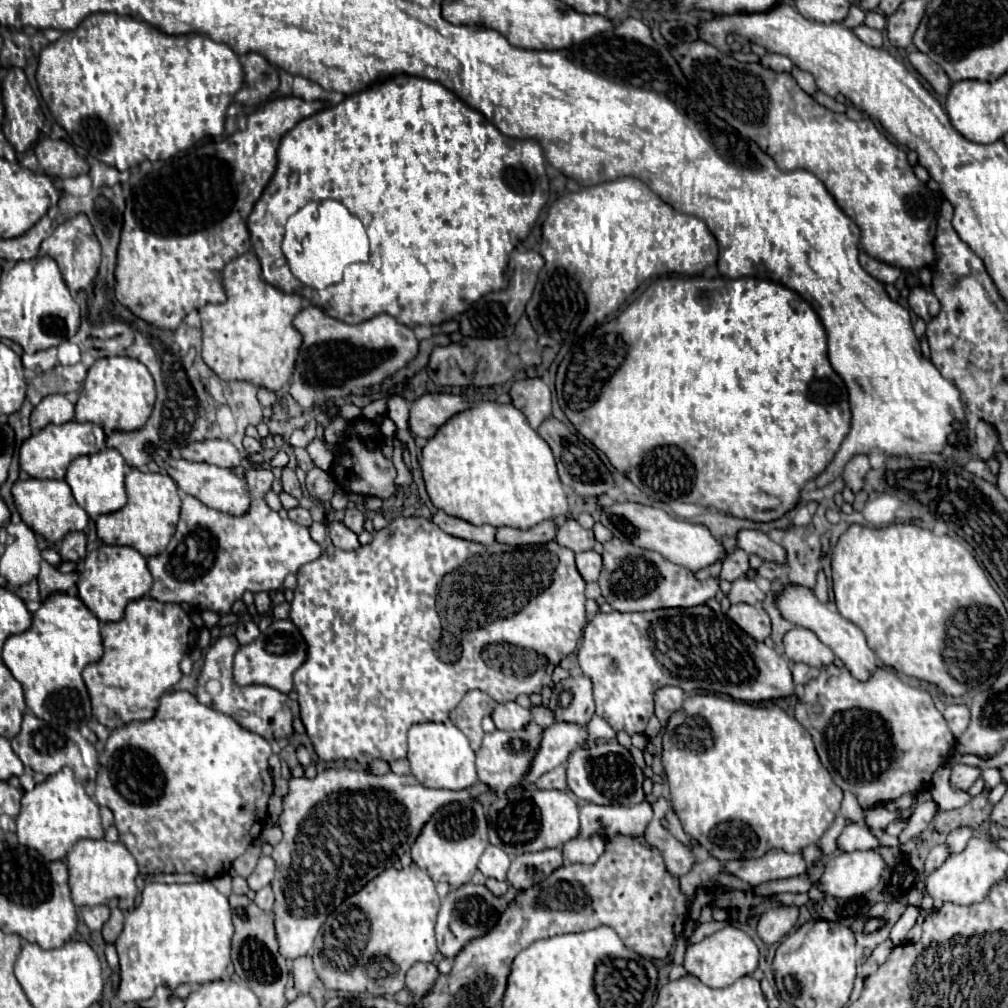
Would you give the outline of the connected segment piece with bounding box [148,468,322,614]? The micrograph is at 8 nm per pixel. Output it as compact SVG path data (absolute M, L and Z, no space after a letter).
M248 468L246 470L246 482L252 492L252 508L248 510L248 516L228 516L224 512L212 510L200 500L192 496L182 498L182 510L180 510L180 522L176 526L176 532L166 546L166 550L158 556L148 558L148 568L154 578L154 586L150 590L150 596L160 602L190 602L198 612L212 610L216 614L228 614L232 604L244 596L246 590L250 592L272 592L272 590L284 590L284 578L290 572L298 572L300 566L316 560L320 556L320 546L310 538L308 528L292 522L290 518L280 518L278 512L270 510L264 502L264 494L272 488L274 474L272 470L264 468Z

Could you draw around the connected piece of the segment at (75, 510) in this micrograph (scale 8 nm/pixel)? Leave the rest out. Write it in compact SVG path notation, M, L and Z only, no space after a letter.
M28 478L28 480L18 480L12 486L12 496L16 510L20 512L22 520L36 532L40 534L48 544L60 542L66 534L86 530L88 528L88 514L76 504L70 486L64 480L38 480L38 478Z

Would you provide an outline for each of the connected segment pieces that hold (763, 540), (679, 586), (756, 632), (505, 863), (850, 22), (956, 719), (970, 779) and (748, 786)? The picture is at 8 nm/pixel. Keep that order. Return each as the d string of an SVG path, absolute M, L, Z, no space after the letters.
M742 530L738 532L738 548L746 550L748 554L756 554L762 560L776 562L776 564L786 564L786 552L780 544L772 542L768 534L756 532L756 530Z
M616 538L604 544L602 560L604 560L604 568L598 578L598 584L602 588L602 596L606 598L606 602L618 612L690 608L690 606L706 604L720 590L718 578L708 578L706 582L700 582L696 574L668 562L658 552L644 550L640 546L626 544Z
M734 604L728 616L756 642L764 642L770 636L770 618L760 604Z
M488 846L478 862L478 870L484 874L484 876L490 876L490 878L496 878L496 880L506 880L506 872L508 872L508 866L510 866L510 856L496 848L496 846Z
M850 6L850 12L848 12L848 16L846 16L846 20L842 24L846 28L856 28L856 26L864 24L864 18L866 18L866 12L860 6Z
M946 706L944 710L944 718L948 722L948 728L952 730L954 738L960 738L964 734L964 730L968 728L970 724L970 710L966 706Z
M956 764L956 766L952 768L952 774L950 774L950 786L952 786L954 790L968 790L980 774L982 774L980 768Z
M714 694L686 698L684 708L680 712L674 712L666 724L662 762L664 762L664 770L668 776L668 786L670 786L670 794L672 794L672 810L678 814L686 834L690 838L698 840L702 846L708 848L710 854L716 854L724 862L738 860L738 858L760 858L770 848L782 848L784 852L800 852L808 844L818 842L824 836L824 832L832 826L836 814L840 812L842 790L834 784L830 772L820 764L820 758L814 750L812 736L796 718L790 718L782 708L778 708L772 702L748 704L748 702L740 702L740 700L732 700L732 698L720 698Z

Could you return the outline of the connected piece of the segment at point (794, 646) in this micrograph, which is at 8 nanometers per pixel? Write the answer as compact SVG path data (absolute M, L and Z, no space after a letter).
M792 628L790 632L786 632L784 636L784 654L792 660L792 662L804 662L808 666L814 668L822 668L832 664L834 660L834 652L820 642L820 638L808 630L808 628Z

